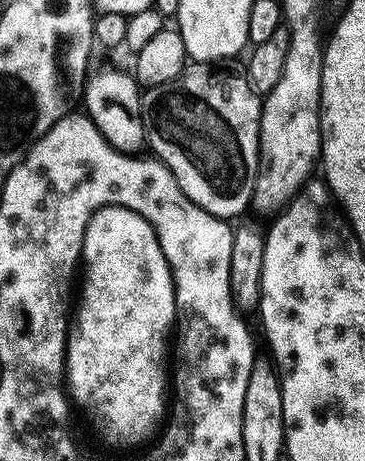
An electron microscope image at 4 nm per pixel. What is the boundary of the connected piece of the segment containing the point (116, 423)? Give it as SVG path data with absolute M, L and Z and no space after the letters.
M108 205L105 209L97 211L90 219L84 236L84 252L82 254L82 281L84 277L84 294L79 294L78 308L74 313L74 328L68 339L68 355L66 358L66 375L71 396L92 416L94 424L100 428L100 433L108 441L116 445L140 445L152 432L157 432L158 426L166 417L166 397L164 401L164 388L169 388L170 377L164 374L164 352L170 349L170 334L176 321L176 286L172 283L172 270L168 268L168 261L160 250L160 244L152 224L142 219L134 211L123 209L117 205Z

